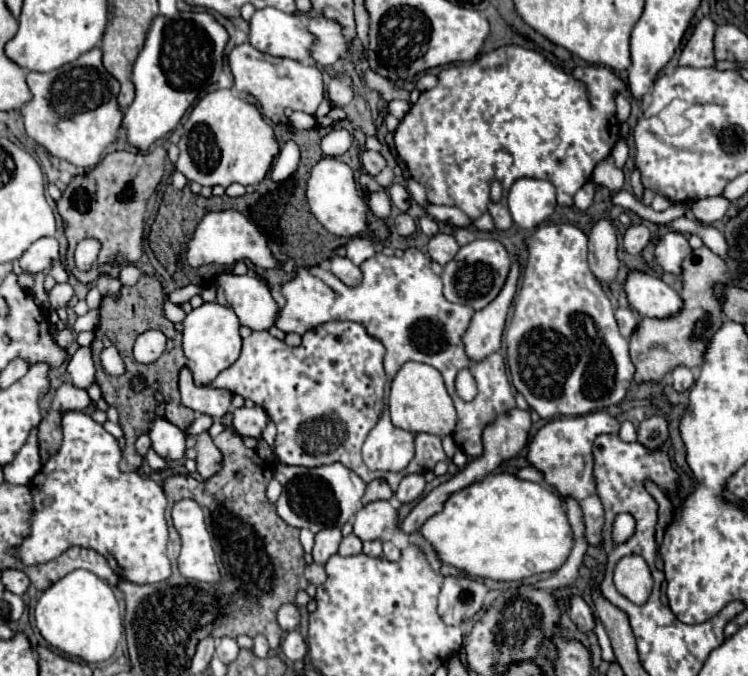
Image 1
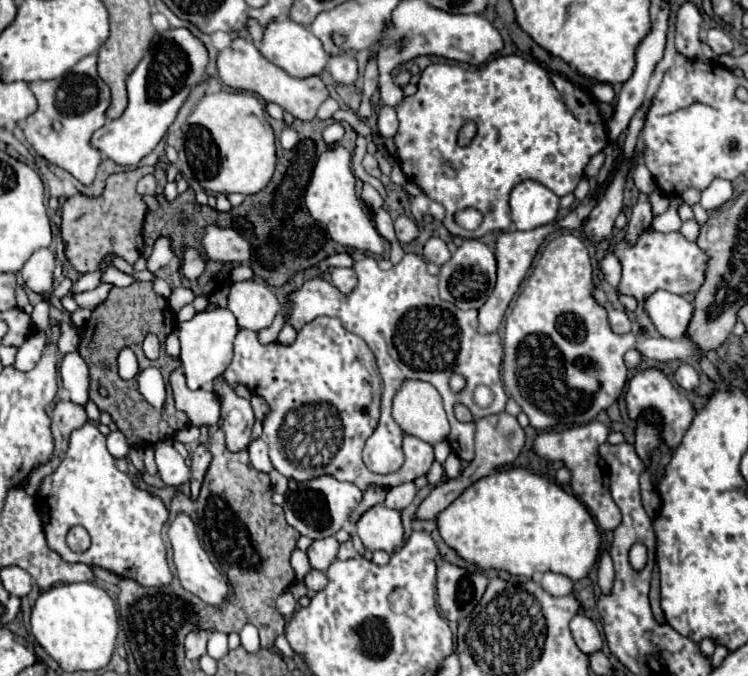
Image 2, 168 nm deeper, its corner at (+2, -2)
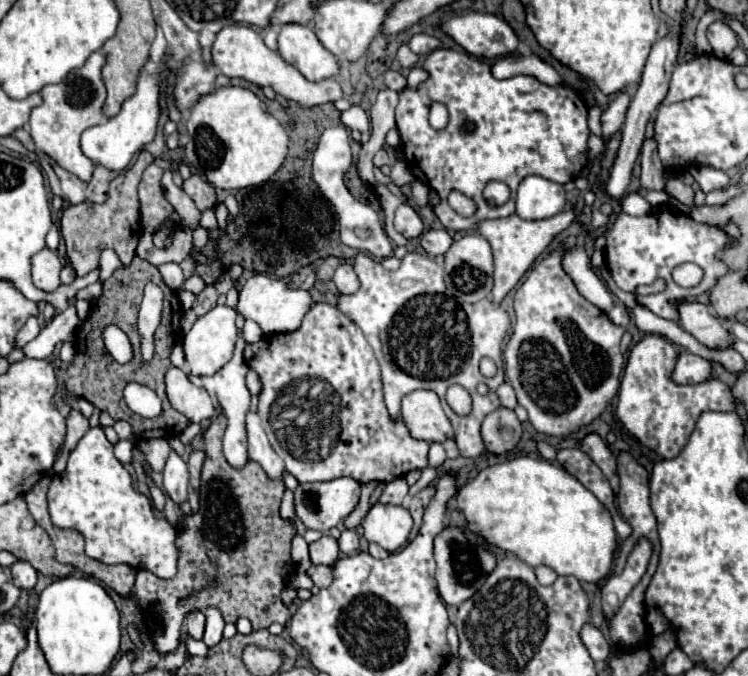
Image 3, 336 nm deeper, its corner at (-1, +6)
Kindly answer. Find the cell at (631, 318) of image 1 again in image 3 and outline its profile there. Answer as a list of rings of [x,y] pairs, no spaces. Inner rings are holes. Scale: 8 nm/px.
[[[616,304],[616,306],[608,312],[608,316],[610,316],[610,320],[612,320],[614,324],[618,324],[618,326],[628,326],[628,322],[630,322],[630,312],[628,312],[628,308],[622,306],[622,304]]]

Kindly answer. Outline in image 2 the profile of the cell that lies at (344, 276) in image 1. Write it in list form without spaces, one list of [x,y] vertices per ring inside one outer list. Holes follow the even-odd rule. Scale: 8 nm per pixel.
[[[333,268],[331,280],[333,280],[333,286],[339,288],[343,294],[353,292],[353,288],[357,286],[357,276],[355,276],[353,268]]]

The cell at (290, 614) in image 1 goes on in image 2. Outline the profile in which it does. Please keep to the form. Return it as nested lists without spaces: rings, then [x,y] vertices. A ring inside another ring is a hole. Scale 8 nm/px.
[[[285,588],[285,590],[281,592],[281,596],[277,598],[277,608],[279,608],[279,612],[281,612],[283,616],[291,616],[291,614],[295,612],[295,606],[297,606],[297,600],[291,596],[289,588]]]

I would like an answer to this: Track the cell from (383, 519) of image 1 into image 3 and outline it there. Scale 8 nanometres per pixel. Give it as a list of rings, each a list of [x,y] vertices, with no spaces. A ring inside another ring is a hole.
[[[376,502],[362,520],[364,538],[380,544],[384,550],[394,552],[408,542],[412,530],[412,516],[406,508]]]

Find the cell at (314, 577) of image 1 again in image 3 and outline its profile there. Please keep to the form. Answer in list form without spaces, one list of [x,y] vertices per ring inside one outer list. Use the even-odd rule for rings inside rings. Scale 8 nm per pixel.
[[[312,566],[308,570],[308,576],[318,588],[326,588],[332,584],[332,568],[330,566]]]

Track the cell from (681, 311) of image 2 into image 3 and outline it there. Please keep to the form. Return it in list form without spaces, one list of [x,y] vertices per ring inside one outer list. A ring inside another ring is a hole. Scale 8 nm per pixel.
[[[674,300],[672,302],[678,310],[678,324],[692,334],[700,344],[708,348],[728,348],[732,338],[726,328],[720,324],[718,316],[700,302],[690,300]]]

